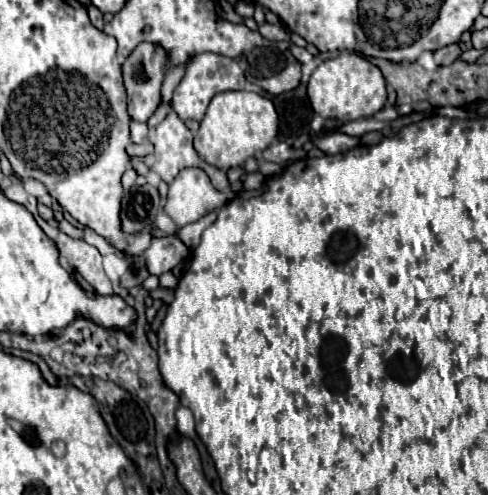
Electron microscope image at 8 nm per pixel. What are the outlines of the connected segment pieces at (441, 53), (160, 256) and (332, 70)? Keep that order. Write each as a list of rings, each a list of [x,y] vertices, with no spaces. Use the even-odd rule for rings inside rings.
[[[447,45],[447,47],[435,51],[435,63],[437,65],[451,65],[455,59],[459,59],[459,55],[461,55],[459,45]]]
[[[163,237],[151,241],[151,247],[145,251],[145,263],[151,275],[161,275],[177,267],[187,255],[189,249],[179,237]]]
[[[341,53],[335,59],[323,61],[311,75],[307,85],[307,97],[313,111],[325,119],[355,121],[361,117],[373,117],[387,101],[385,79],[381,71],[367,59],[355,53]]]

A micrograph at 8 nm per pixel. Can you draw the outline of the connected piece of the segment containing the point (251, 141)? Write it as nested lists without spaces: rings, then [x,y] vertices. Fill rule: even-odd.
[[[225,91],[225,93],[217,93],[211,99],[209,109],[207,109],[207,113],[201,121],[199,133],[195,135],[195,151],[209,165],[227,171],[231,167],[243,165],[257,151],[265,151],[271,145],[271,141],[277,137],[277,131],[279,131],[279,117],[277,117],[277,111],[275,111],[273,103],[267,97],[261,97],[259,93],[251,93],[251,91]]]

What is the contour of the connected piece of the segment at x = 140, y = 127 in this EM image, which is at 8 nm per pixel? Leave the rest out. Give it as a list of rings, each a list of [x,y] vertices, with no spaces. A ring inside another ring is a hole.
[[[131,119],[131,141],[133,143],[145,143],[147,141],[147,123],[139,123]]]

